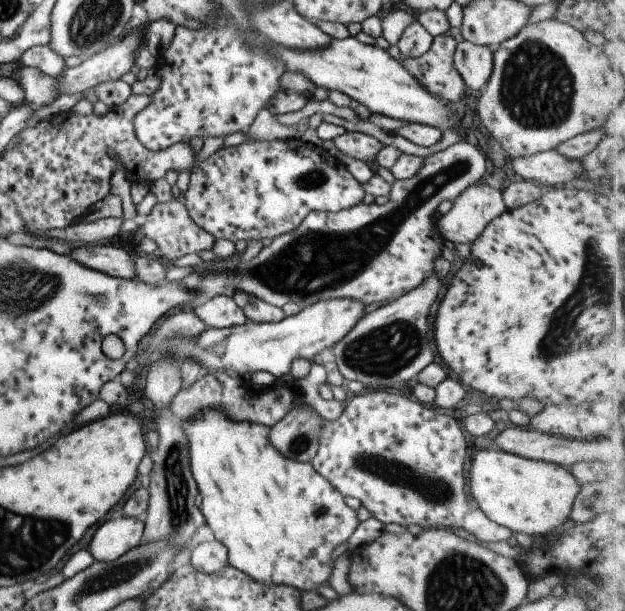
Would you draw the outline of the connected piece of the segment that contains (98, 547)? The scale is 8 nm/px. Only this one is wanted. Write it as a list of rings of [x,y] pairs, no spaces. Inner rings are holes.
[[[111,518],[95,530],[88,543],[95,561],[109,562],[141,544],[144,524],[138,518]]]

